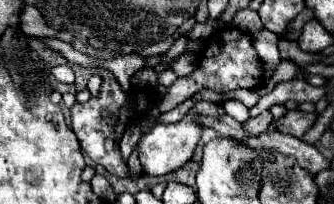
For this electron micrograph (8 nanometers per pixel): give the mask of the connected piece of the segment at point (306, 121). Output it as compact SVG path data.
M291 110L287 112L283 118L279 120L273 120L273 126L283 132L283 134L291 134L295 138L301 138L309 128L311 124L315 122L315 114L313 112L299 112L299 110Z

